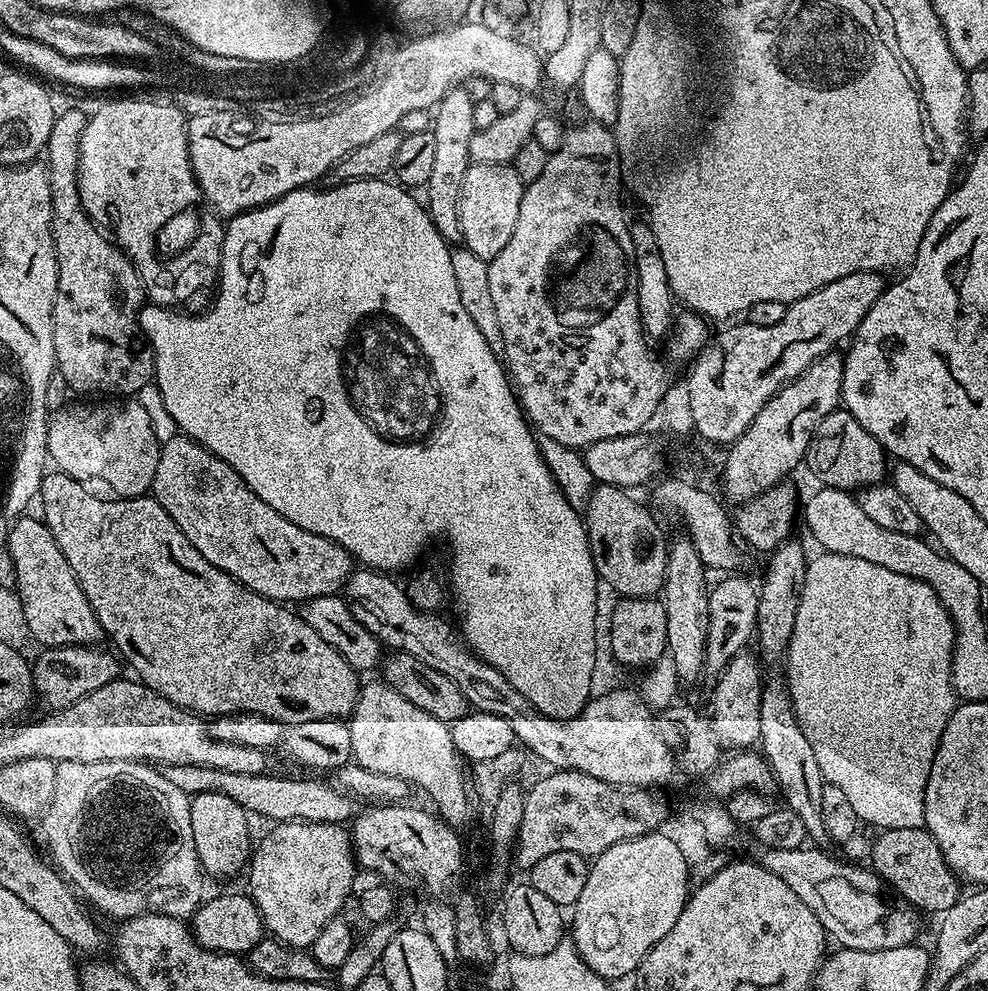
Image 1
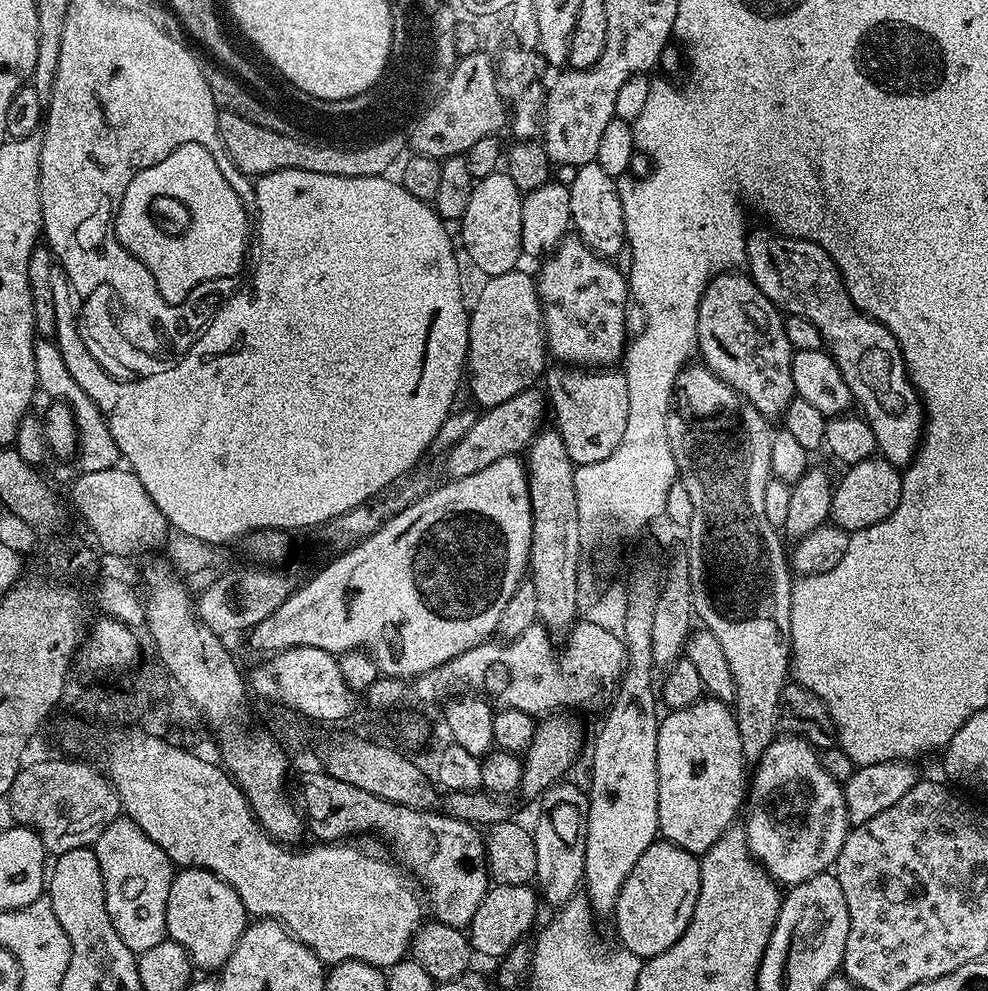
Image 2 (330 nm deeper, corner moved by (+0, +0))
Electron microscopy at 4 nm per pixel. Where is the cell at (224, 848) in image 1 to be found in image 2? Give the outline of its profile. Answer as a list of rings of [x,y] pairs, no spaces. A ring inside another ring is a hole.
[[[182,868],[173,875],[170,894],[166,898],[166,936],[184,947],[197,969],[223,968],[249,923],[250,917],[242,906],[242,898],[238,898],[236,891],[221,876],[216,876],[205,868]]]

